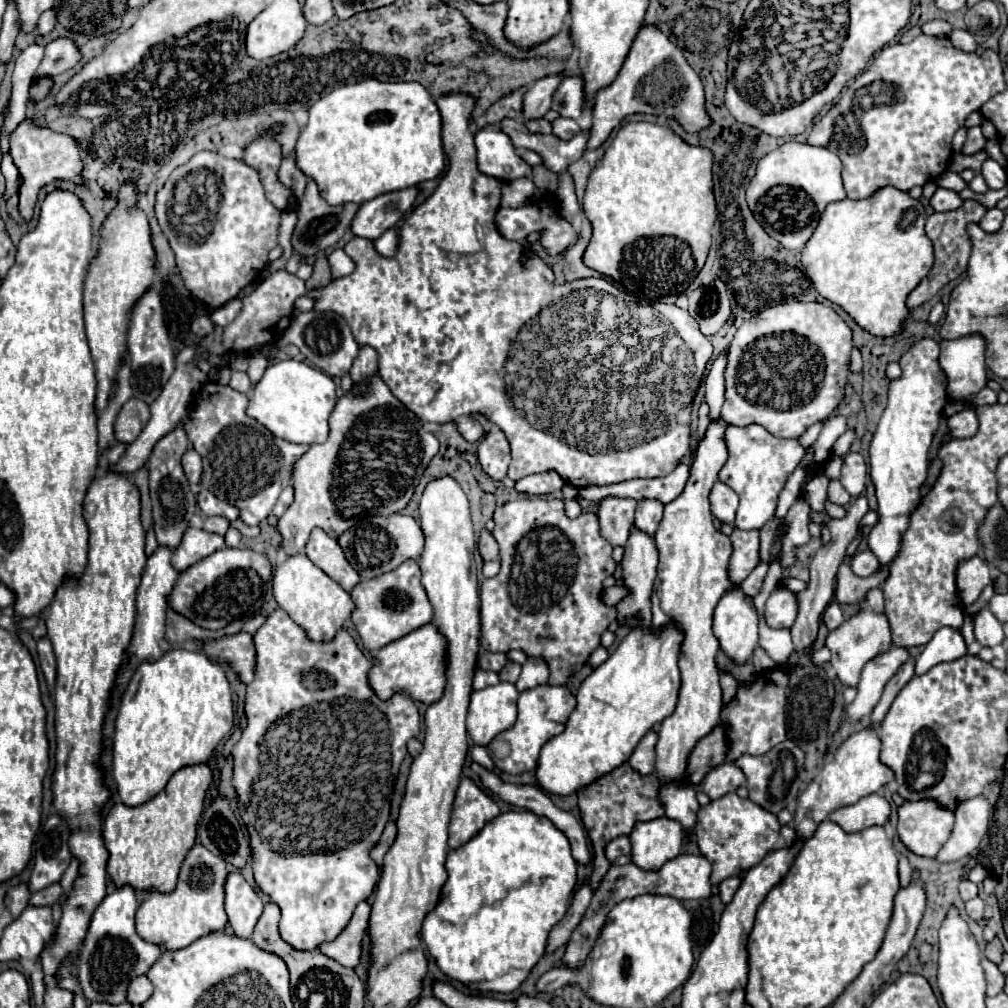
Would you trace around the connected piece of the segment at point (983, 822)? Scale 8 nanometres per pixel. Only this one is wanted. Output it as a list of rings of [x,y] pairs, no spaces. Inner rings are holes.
[[[985,796],[971,798],[955,810],[955,826],[947,844],[937,854],[941,864],[957,862],[979,848],[979,842],[989,830],[991,808]]]

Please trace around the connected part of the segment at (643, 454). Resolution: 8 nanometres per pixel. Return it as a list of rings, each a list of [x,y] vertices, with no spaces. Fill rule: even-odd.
[[[447,94],[437,98],[437,106],[443,118],[443,148],[449,158],[449,170],[439,182],[437,190],[421,204],[417,206],[401,226],[401,242],[397,248],[397,254],[393,258],[383,258],[375,252],[373,242],[365,238],[353,238],[345,244],[347,256],[355,262],[355,270],[349,276],[331,280],[323,288],[313,288],[307,292],[309,298],[315,300],[313,310],[317,312],[335,312],[343,316],[353,332],[353,338],[359,346],[371,346],[379,354],[379,376],[389,386],[395,398],[399,398],[411,412],[415,412],[423,422],[453,422],[461,414],[483,414],[487,420],[497,424],[511,446],[511,464],[509,464],[509,478],[521,480],[529,474],[555,470],[565,482],[569,482],[575,488],[585,486],[607,486],[607,484],[619,484],[633,478],[659,478],[671,474],[681,458],[689,452],[689,418],[691,418],[691,402],[699,388],[701,376],[705,372],[705,366],[711,358],[713,346],[711,342],[701,334],[699,324],[689,316],[687,310],[677,308],[675,304],[663,304],[663,302],[651,302],[643,304],[635,296],[615,288],[605,278],[583,278],[575,282],[565,282],[563,286],[557,286],[551,276],[545,274],[545,264],[537,256],[529,256],[527,266],[519,264],[523,244],[505,240],[497,226],[495,216],[501,202],[501,182],[497,178],[485,176],[477,170],[475,162],[475,144],[473,134],[469,132],[469,114],[473,110],[475,98],[465,94]],[[445,250],[451,250],[455,258],[449,258]],[[543,400],[553,400],[553,406],[543,404]]]

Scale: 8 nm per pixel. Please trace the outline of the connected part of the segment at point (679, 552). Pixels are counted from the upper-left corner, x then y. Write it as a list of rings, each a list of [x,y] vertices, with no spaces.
[[[721,418],[711,420],[703,440],[697,444],[695,458],[691,464],[691,476],[679,498],[665,504],[663,520],[655,534],[655,544],[659,550],[657,580],[653,588],[653,632],[661,634],[669,624],[675,624],[683,634],[679,650],[679,670],[681,688],[675,712],[661,722],[659,742],[657,742],[657,762],[655,776],[661,780],[659,800],[665,806],[665,816],[679,820],[685,830],[695,828],[699,802],[695,798],[697,788],[679,788],[677,782],[683,778],[687,756],[699,738],[709,734],[719,724],[719,712],[723,706],[719,670],[715,664],[715,654],[719,650],[719,640],[711,630],[713,608],[719,598],[731,588],[729,580],[729,556],[733,544],[729,536],[713,526],[709,492],[717,482],[719,470],[725,466],[729,450],[725,444],[725,422]]]

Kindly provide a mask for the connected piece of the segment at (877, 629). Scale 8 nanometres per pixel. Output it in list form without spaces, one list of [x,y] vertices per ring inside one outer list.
[[[869,610],[859,612],[857,616],[845,620],[837,630],[829,632],[827,636],[827,648],[831,650],[831,664],[837,670],[837,678],[845,684],[855,688],[859,684],[859,674],[863,666],[871,660],[877,658],[879,654],[887,652],[891,646],[891,632],[889,632],[889,622],[885,614],[875,614]]]

